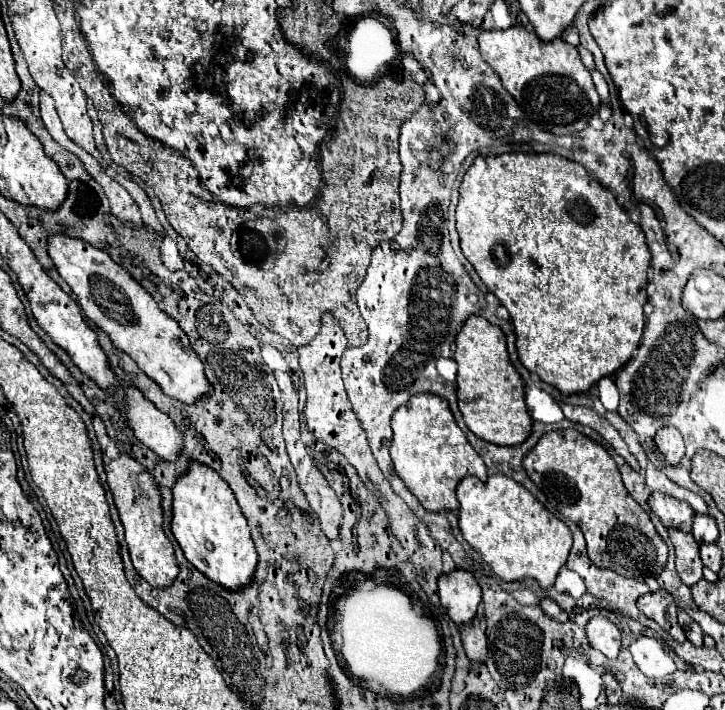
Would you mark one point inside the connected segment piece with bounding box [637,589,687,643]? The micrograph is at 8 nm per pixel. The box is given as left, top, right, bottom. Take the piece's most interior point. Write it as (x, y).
(660, 607)

